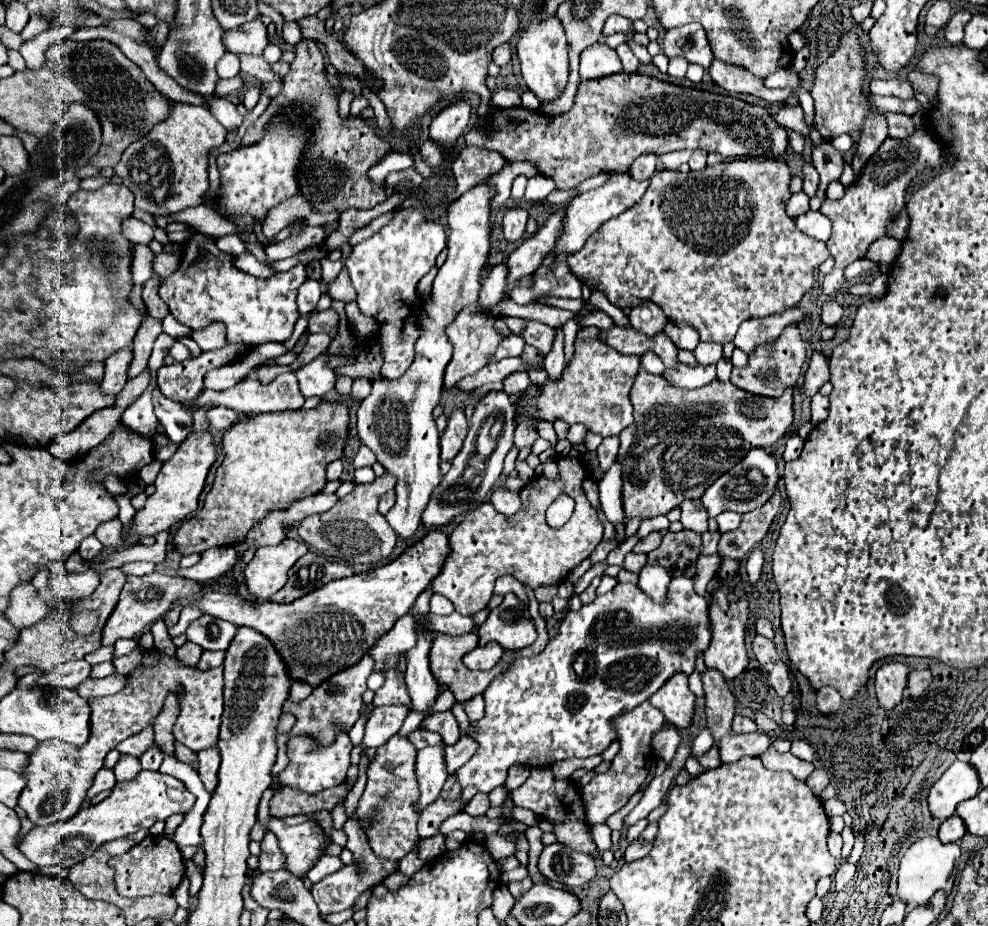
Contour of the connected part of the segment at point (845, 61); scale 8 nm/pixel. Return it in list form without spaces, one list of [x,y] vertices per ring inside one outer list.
[[[843,32],[839,36],[837,50],[815,70],[815,84],[811,90],[815,104],[813,124],[821,132],[825,140],[833,140],[839,134],[859,134],[863,130],[863,120],[869,112],[879,112],[885,116],[889,124],[889,138],[907,138],[915,132],[915,124],[911,116],[893,114],[879,106],[875,106],[867,92],[863,92],[863,82],[867,78],[865,70],[865,50],[857,32]]]

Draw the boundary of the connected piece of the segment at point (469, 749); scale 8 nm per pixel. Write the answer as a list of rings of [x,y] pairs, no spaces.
[[[463,736],[453,748],[445,748],[445,762],[447,762],[447,772],[453,774],[457,768],[461,768],[477,750],[477,742],[469,736]]]

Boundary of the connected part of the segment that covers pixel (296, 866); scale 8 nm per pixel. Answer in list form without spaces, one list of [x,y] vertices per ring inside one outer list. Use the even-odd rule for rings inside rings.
[[[269,818],[267,828],[279,838],[281,850],[287,854],[287,870],[293,874],[305,874],[311,864],[323,856],[323,844],[327,842],[327,836],[313,822],[285,826],[279,818]]]

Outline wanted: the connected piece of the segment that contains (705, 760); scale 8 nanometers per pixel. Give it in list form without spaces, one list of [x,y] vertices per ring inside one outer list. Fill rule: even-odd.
[[[714,744],[707,754],[701,756],[701,758],[698,758],[698,761],[705,770],[718,767],[721,764],[721,761],[719,758],[719,750],[717,750],[717,746]]]

